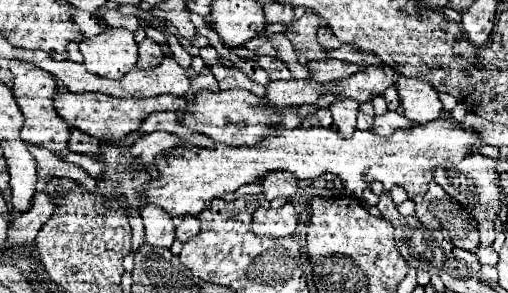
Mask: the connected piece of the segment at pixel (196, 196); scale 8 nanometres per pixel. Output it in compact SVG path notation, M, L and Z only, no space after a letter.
M437 119L437 121L429 121L425 125L415 125L409 131L397 131L391 137L379 137L373 131L361 131L361 129L355 129L355 133L351 137L341 137L339 131L325 129L325 127L307 127L307 129L297 127L291 131L279 129L269 137L263 137L261 143L251 145L251 147L217 143L215 149L207 149L207 147L187 149L179 157L157 159L155 165L159 169L161 177L153 179L151 185L147 185L145 197L147 197L147 203L155 203L155 205L163 207L169 215L183 217L183 215L197 215L205 205L209 205L209 201L205 201L205 199L215 199L215 197L221 197L223 193L235 191L237 187L241 187L245 183L255 183L269 171L289 171L297 179L315 179L321 173L329 171L329 173L335 173L341 177L341 181L345 183L347 193L351 197L361 197L363 189L371 181L381 181L387 191L391 191L393 187L403 187L407 191L409 199L413 199L417 195L427 193L427 185L433 179L433 171L437 165L445 163L447 159L457 161L457 159L465 157L467 153L471 153L473 145L477 145L477 147L481 145L479 137L467 129L461 129L461 125L451 119Z

